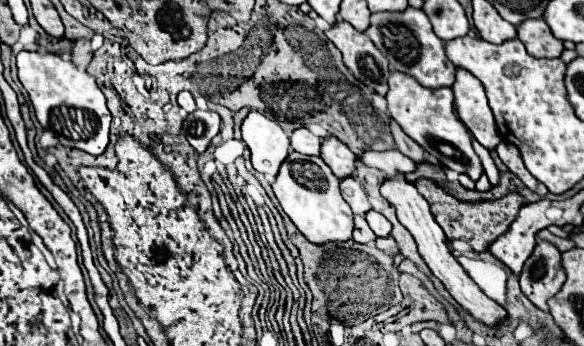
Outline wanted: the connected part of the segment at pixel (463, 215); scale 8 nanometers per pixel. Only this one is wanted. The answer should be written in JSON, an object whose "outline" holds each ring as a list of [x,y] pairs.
{"outline":[[[417,180],[415,188],[419,190],[419,194],[429,202],[433,218],[437,220],[437,224],[441,228],[445,228],[445,234],[449,240],[465,240],[471,244],[471,248],[475,252],[483,252],[487,250],[501,234],[507,232],[509,224],[515,220],[519,208],[523,206],[523,198],[515,192],[503,196],[501,200],[493,200],[493,202],[477,202],[477,204],[465,204],[459,202],[457,198],[449,196],[445,190],[441,190],[435,182],[431,180]]]}

